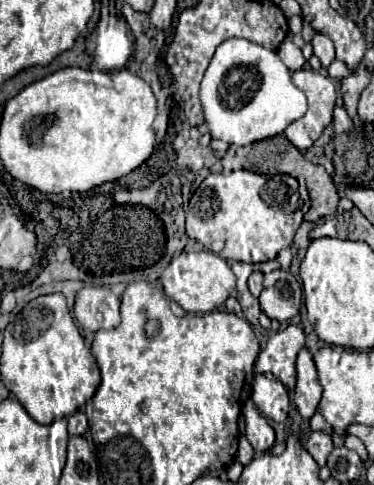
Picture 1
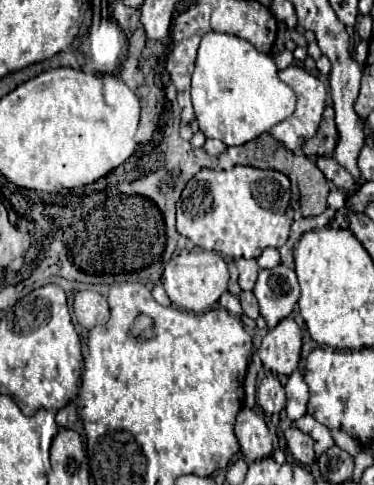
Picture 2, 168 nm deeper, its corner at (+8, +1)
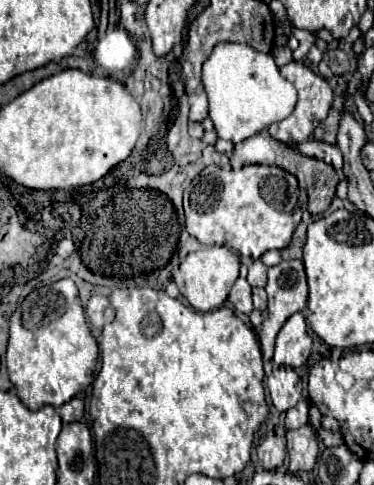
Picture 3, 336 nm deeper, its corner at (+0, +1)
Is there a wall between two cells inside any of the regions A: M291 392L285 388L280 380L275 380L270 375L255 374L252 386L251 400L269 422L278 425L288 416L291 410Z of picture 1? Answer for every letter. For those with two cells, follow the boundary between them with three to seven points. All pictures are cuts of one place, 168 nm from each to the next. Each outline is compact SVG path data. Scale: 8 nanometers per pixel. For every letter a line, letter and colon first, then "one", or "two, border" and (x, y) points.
A: one

